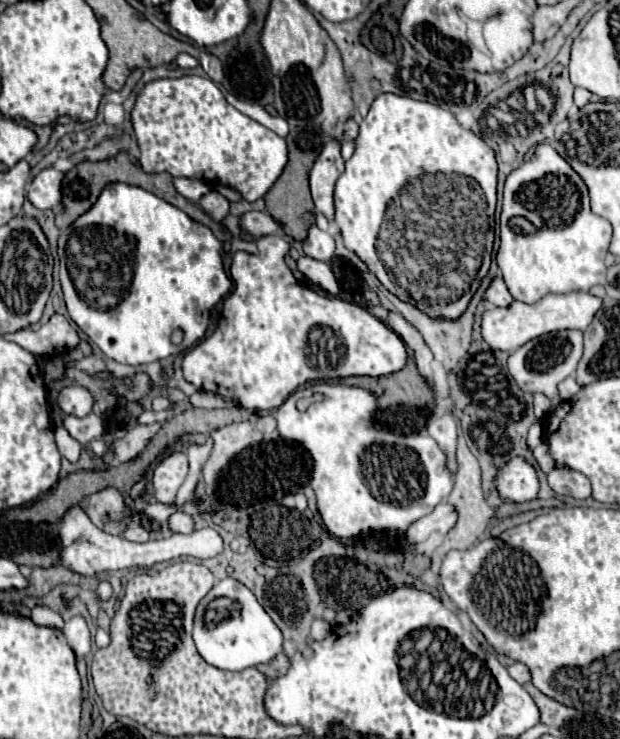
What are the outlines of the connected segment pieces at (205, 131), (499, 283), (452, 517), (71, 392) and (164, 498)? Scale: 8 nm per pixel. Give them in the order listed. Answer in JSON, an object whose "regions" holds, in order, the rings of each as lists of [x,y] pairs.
{"regions":[[[[183,76],[177,80],[155,80],[149,82],[137,96],[135,108],[131,112],[133,130],[141,150],[141,168],[145,172],[169,172],[171,176],[185,176],[201,180],[209,186],[221,184],[235,188],[243,200],[255,202],[263,198],[267,190],[275,184],[287,164],[287,144],[273,130],[235,110],[209,78]]],[[[501,276],[495,278],[493,284],[491,284],[491,286],[487,288],[487,292],[485,292],[485,302],[491,304],[491,306],[509,306],[513,300],[515,300],[515,298],[511,296],[511,292],[509,292],[509,288],[505,286],[505,282],[503,282]]],[[[441,502],[435,506],[435,510],[431,514],[423,516],[421,520],[417,520],[409,526],[407,540],[409,542],[423,542],[433,532],[447,534],[449,530],[455,528],[455,524],[457,524],[457,510],[449,502]]],[[[65,386],[61,388],[59,392],[59,400],[57,400],[59,408],[69,414],[69,416],[77,416],[77,418],[83,418],[91,412],[91,406],[93,406],[93,398],[91,394],[81,388],[81,386]]],[[[173,452],[163,458],[153,470],[153,488],[159,496],[159,502],[173,502],[179,486],[187,476],[189,464],[187,456],[181,452]]]]}

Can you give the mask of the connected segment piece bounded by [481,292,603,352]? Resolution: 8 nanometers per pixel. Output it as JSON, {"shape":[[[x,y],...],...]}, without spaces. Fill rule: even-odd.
{"shape":[[[569,292],[569,294],[549,294],[545,298],[541,298],[535,304],[523,304],[523,302],[513,302],[509,308],[493,308],[487,310],[483,314],[483,324],[481,324],[481,334],[485,338],[485,342],[493,348],[493,350],[507,350],[507,352],[515,352],[517,348],[521,348],[521,344],[527,344],[529,340],[547,334],[547,332],[555,332],[555,330],[569,330],[569,328],[577,328],[577,330],[585,330],[593,316],[599,312],[603,300],[589,294],[589,292]]]}

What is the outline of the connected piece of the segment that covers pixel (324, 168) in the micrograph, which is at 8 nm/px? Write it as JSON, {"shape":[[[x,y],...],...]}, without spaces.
{"shape":[[[329,138],[323,144],[323,150],[309,174],[309,186],[315,208],[323,212],[327,220],[333,220],[333,190],[343,170],[345,170],[345,160],[341,158],[341,140]]]}

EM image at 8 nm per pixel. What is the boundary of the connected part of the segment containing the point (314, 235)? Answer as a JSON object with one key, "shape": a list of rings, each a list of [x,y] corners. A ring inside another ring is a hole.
{"shape":[[[313,224],[309,228],[307,238],[303,240],[303,252],[305,252],[305,256],[327,262],[335,254],[335,238],[329,232],[323,232]]]}

